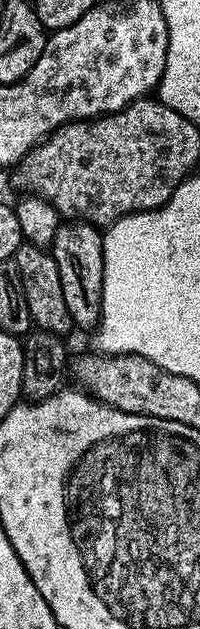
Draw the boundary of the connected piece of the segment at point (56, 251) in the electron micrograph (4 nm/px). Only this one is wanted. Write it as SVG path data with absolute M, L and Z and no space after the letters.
M63 221L57 227L55 239L49 246L51 256L57 261L57 269L61 269L61 290L76 328L94 328L99 322L105 269L103 236L104 232L96 224Z

